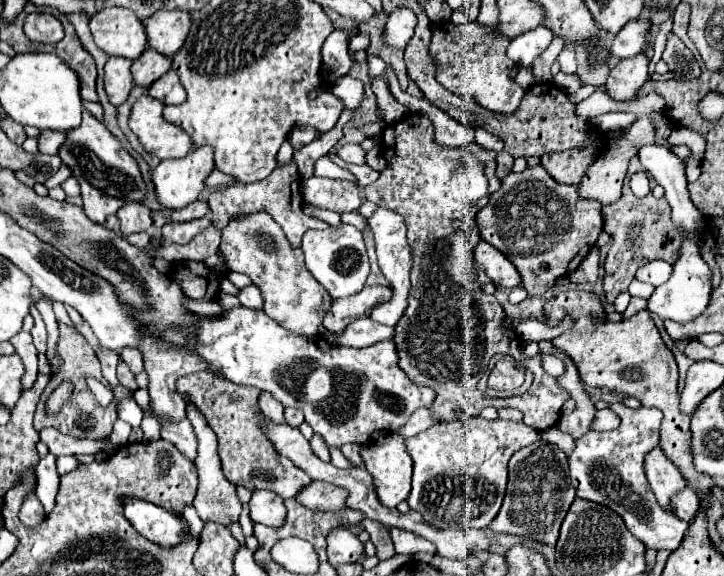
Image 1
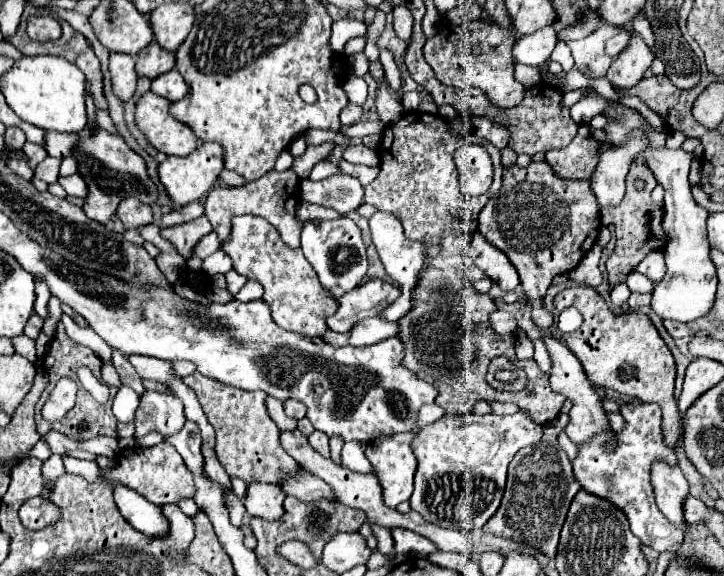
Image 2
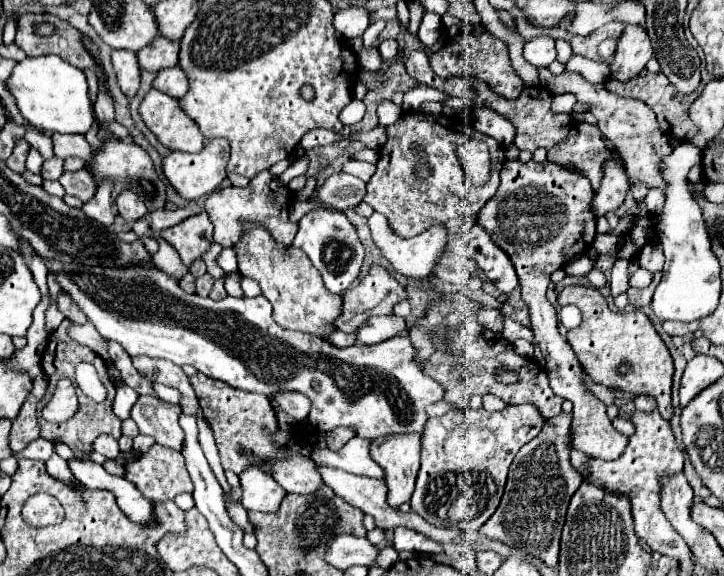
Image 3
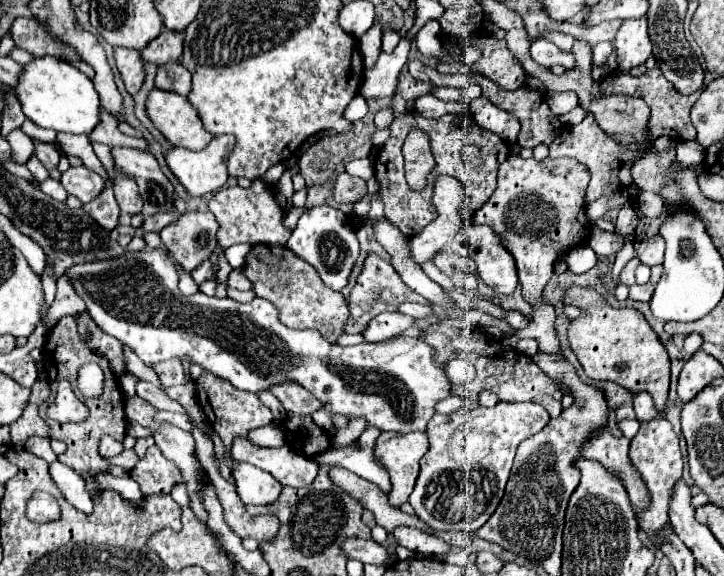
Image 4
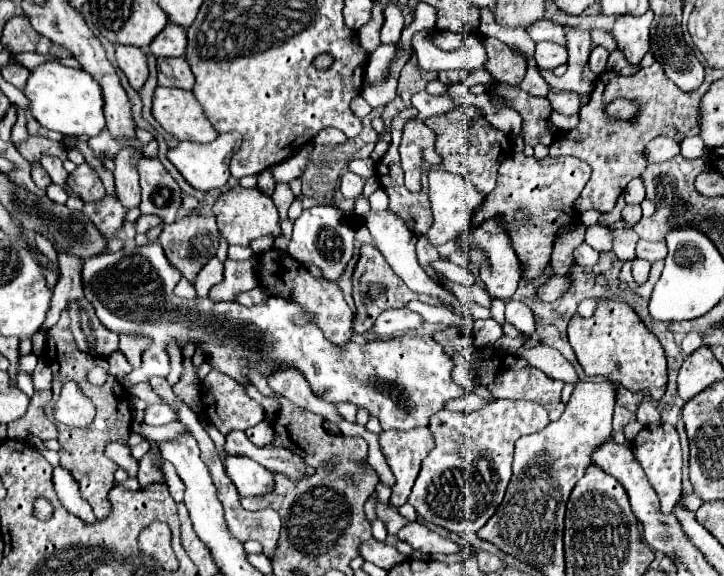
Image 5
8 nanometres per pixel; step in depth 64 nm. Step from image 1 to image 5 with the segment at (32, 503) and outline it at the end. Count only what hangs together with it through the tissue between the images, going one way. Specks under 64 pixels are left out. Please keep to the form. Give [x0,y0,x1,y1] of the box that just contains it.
[34,498,54,520]

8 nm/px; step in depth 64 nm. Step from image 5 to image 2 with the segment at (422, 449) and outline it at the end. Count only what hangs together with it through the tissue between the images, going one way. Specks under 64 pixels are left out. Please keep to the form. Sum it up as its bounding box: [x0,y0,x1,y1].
[364,432,416,508]

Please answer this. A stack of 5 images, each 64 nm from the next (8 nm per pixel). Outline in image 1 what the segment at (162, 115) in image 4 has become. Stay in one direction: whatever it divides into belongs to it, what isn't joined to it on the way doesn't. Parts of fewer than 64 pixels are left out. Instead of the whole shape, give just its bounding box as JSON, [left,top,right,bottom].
[128,94,192,160]

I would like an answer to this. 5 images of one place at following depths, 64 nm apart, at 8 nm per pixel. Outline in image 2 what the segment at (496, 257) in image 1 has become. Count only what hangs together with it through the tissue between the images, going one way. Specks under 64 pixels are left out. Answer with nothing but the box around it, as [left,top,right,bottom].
[468,232,520,290]

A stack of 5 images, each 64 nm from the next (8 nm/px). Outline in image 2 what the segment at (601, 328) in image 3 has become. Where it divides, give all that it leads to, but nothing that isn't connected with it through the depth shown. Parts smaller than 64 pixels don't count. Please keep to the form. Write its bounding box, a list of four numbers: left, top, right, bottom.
[554,287,684,448]

